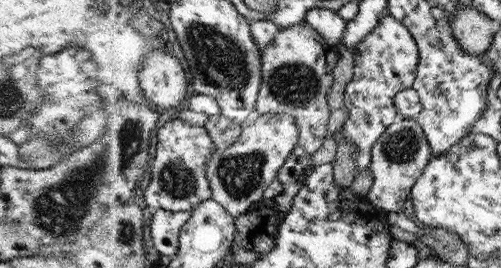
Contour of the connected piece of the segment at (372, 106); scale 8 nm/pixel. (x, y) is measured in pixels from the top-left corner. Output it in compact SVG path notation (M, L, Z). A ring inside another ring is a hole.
M385 16L380 19L373 32L369 33L359 42L356 47L356 74L353 81L346 89L346 104L349 109L350 118L343 129L348 140L357 144L357 169L358 173L371 163L373 144L387 131L393 122L397 121L399 111L395 104L395 97L400 91L411 88L416 79L419 63L418 47L412 33L408 31L400 20L393 16Z

